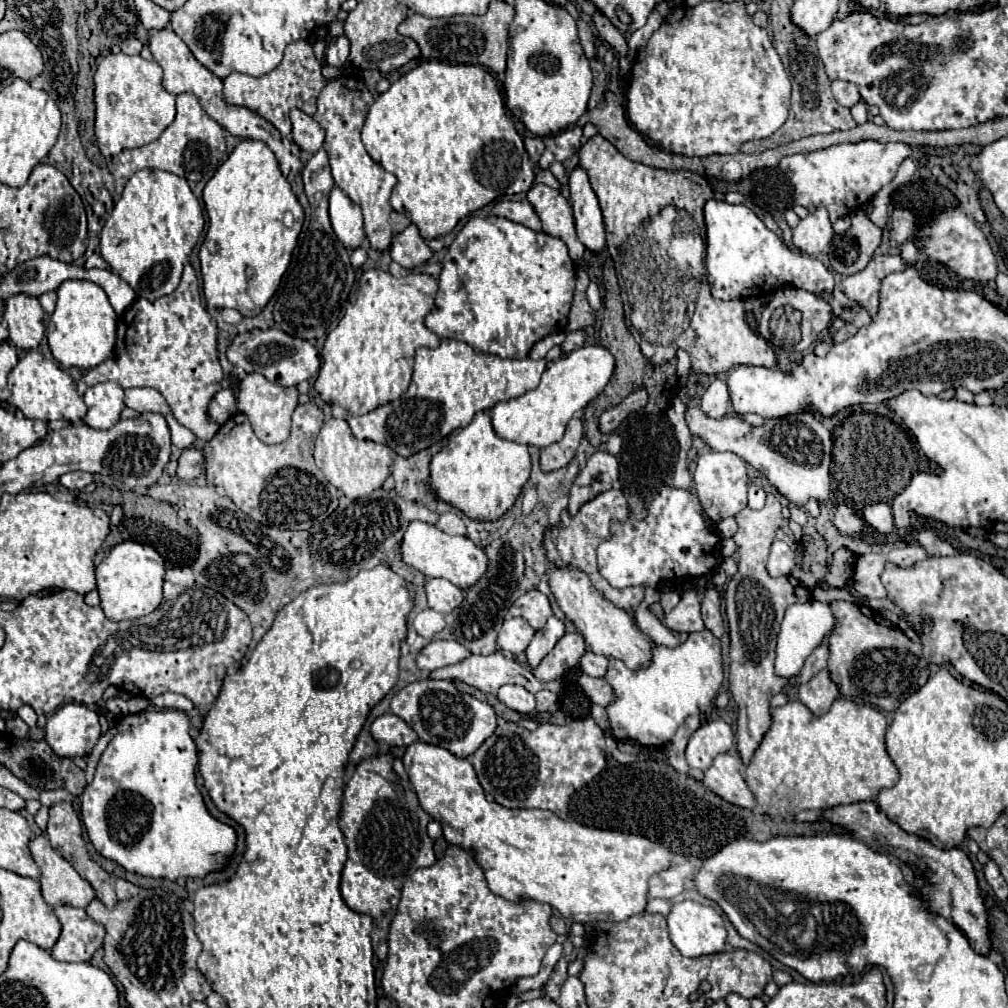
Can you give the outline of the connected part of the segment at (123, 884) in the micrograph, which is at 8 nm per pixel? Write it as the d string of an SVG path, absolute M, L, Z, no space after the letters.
M117 879L115 881L115 891L117 891L119 899L129 899L129 897L133 897L133 895L139 893L139 887L133 885L133 883L129 883L129 881L125 881L125 879Z

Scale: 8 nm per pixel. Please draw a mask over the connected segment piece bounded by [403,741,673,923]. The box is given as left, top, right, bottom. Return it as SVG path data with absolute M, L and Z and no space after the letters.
M423 741L409 745L403 755L403 765L421 807L441 823L443 837L451 845L473 847L477 851L475 861L481 865L489 889L509 901L535 899L551 905L567 921L577 923L627 921L629 917L645 911L649 901L649 879L673 865L673 853L665 845L643 835L603 831L569 823L541 809L503 809L499 803L489 803L483 787L477 781L473 765L439 745L429 745Z

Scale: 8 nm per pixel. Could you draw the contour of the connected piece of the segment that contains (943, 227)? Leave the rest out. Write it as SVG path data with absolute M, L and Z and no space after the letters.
M895 209L891 215L891 235L889 237L891 237L893 247L903 245L907 239L911 239L923 253L927 253L931 259L947 265L963 279L987 283L987 281L993 281L999 273L997 259L991 251L987 237L981 233L977 223L959 209L947 209L939 217L935 217L933 223L923 225L923 227L915 225L915 217L907 209L903 209L903 211Z

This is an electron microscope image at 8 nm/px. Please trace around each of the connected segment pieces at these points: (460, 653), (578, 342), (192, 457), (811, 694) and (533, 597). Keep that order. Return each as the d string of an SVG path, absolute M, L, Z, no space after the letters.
M431 641L417 657L417 665L423 671L435 671L447 665L457 665L469 655L469 649L457 641Z
M583 329L569 331L569 333L567 333L567 337L565 337L565 341L563 341L563 345L561 345L563 353L571 353L573 349L579 349L579 347L585 343L585 339L587 339L587 335L585 335L585 331L583 331Z
M189 447L181 453L179 457L179 467L177 467L177 477L183 481L193 481L199 475L203 475L207 469L207 457L205 457L205 447Z
M823 669L809 683L799 687L799 701L813 715L825 715L837 697L839 697L839 689L829 679L829 671L827 669Z
M537 589L527 591L525 595L521 595L511 607L509 607L509 615L513 617L523 617L529 621L529 625L533 629L543 629L545 621L553 615L551 605L547 595L543 595Z

